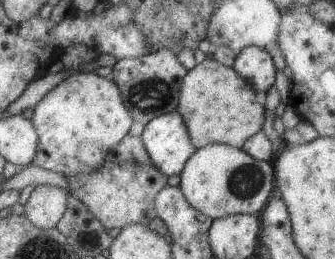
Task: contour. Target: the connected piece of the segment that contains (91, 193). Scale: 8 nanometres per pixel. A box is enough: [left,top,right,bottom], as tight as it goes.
[67,134,168,229]

